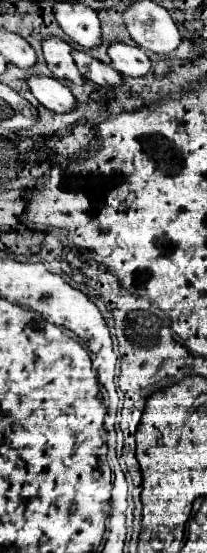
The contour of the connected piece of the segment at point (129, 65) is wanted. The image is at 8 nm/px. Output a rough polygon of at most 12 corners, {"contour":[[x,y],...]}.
{"contour":[[112,44],[112,66],[130,78],[150,72],[152,60],[138,46]]}

